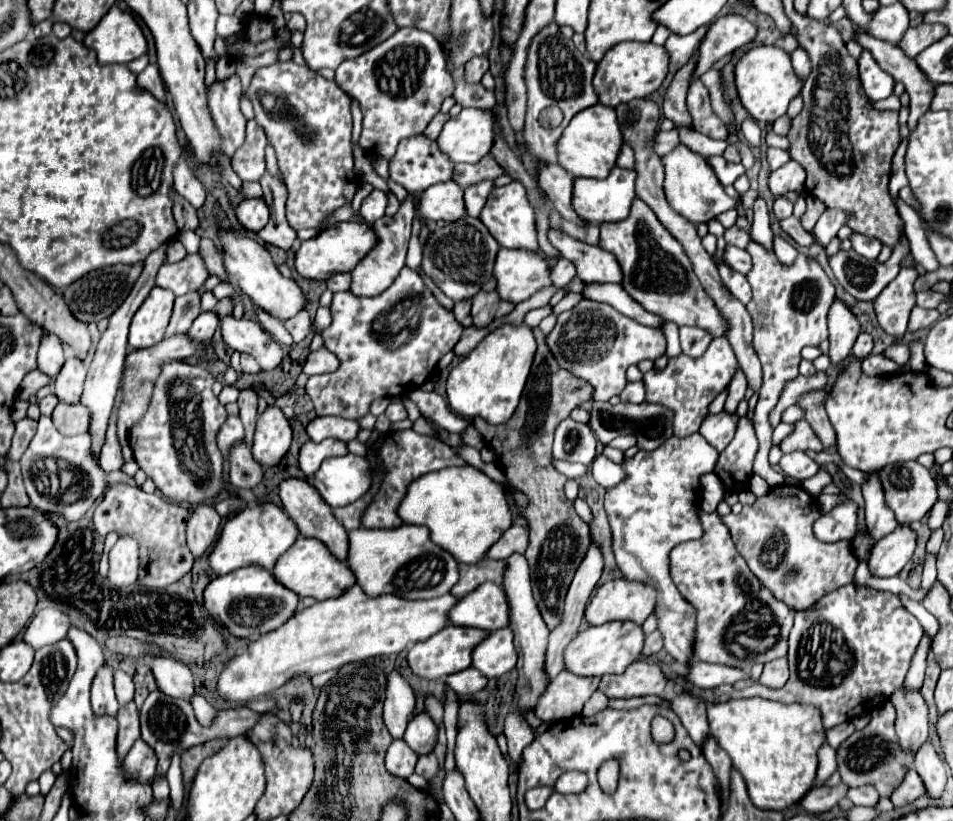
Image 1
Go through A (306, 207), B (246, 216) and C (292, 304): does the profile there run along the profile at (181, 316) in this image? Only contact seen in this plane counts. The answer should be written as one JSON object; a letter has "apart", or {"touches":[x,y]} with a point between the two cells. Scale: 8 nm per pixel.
{"A":"apart","B":"apart","C":"apart"}

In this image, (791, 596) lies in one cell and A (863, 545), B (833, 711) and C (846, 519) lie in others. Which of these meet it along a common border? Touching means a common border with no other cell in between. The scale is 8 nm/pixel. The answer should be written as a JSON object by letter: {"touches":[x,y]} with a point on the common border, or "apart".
{"A":{"touches":[853,551]},"B":{"touches":[823,596]},"C":{"touches":[822,540]}}

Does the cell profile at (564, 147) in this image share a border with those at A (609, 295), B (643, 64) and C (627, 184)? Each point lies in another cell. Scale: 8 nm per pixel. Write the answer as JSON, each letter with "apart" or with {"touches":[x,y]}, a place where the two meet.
{"A":"apart","B":{"touches":[606,104]},"C":{"touches":[596,178]}}

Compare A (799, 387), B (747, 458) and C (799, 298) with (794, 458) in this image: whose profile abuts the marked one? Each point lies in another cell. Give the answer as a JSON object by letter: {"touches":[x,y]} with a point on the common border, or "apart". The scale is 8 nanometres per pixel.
{"A":"apart","B":"apart","C":{"touches":[781,471]}}

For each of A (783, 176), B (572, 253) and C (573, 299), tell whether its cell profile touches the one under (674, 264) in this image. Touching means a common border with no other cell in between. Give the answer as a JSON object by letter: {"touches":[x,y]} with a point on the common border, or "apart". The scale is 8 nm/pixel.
{"A":"apart","B":{"touches":[615,258]},"C":"apart"}

